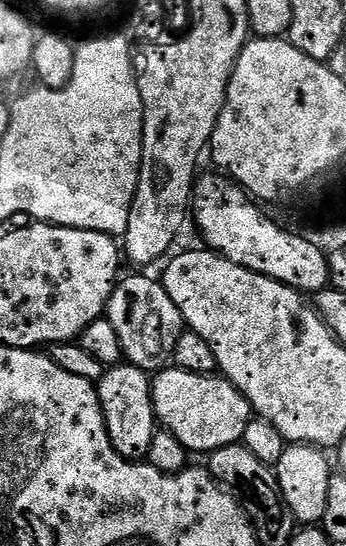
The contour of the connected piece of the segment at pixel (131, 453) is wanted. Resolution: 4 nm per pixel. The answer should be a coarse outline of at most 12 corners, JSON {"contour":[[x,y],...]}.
{"contour":[[122,363],[96,386],[111,447],[144,462],[159,428],[150,374]]}

